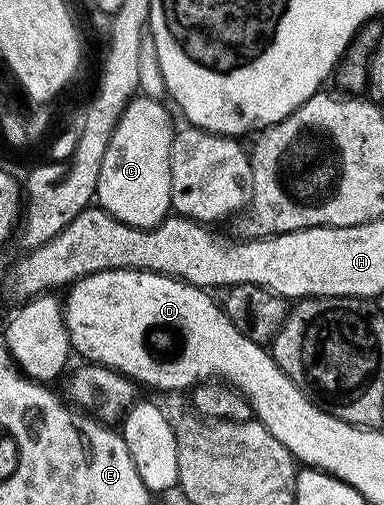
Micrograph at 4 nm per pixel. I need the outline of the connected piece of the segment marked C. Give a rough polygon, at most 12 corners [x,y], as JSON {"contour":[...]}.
{"contour":[[136,95],[113,131],[96,203],[154,228],[171,212],[175,123]]}

